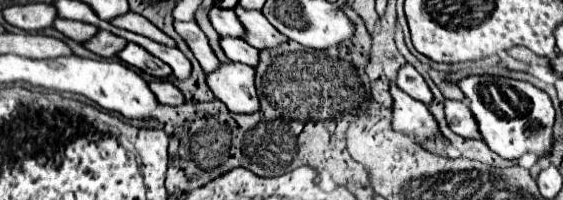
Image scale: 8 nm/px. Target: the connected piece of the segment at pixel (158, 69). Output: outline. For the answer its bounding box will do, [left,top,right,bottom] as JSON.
[117,44,171,78]

